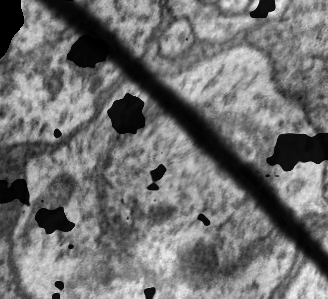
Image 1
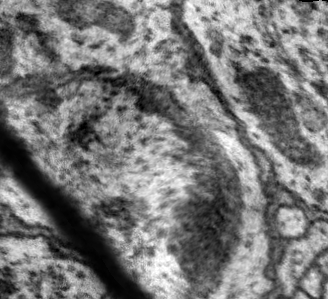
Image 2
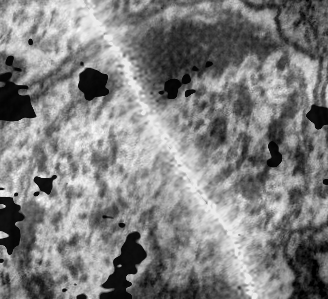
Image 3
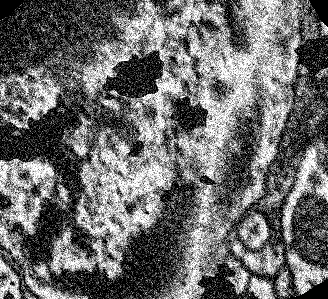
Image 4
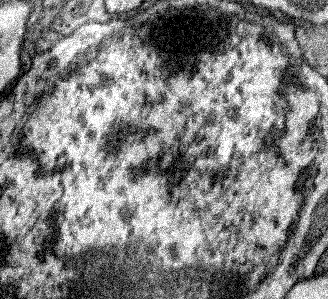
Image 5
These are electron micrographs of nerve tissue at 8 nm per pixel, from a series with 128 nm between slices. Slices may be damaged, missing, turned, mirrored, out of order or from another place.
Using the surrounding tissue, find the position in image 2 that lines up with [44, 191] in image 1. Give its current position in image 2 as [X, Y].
[133, 33]

